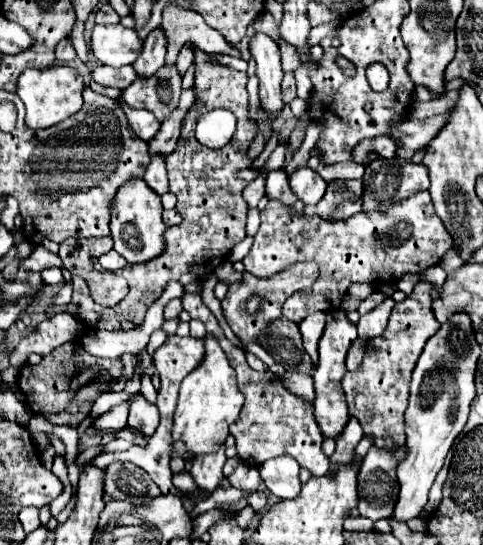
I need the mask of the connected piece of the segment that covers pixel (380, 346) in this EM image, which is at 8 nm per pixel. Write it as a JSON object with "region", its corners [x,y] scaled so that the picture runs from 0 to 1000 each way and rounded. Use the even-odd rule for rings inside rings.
{"region":[[[867,517],[851,543],[818,558],[797,609],[756,628],[747,672],[735,683],[718,683],[710,690],[723,760],[743,771],[752,793],[772,804],[772,818],[789,826],[826,826],[839,817],[836,756],[847,730],[851,683],[880,628],[913,602],[892,569],[888,528],[892,525],[884,517]]]}

